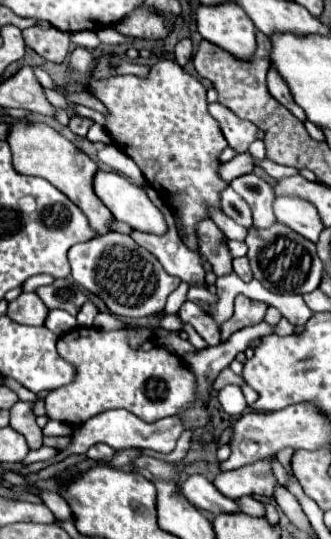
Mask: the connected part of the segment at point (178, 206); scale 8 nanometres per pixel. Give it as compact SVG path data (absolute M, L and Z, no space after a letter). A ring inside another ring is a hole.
M75 48L69 58L69 68L77 80L83 80L85 88L93 88L95 96L107 106L109 116L107 116L107 130L117 144L129 158L135 160L135 164L141 168L145 180L163 196L169 208L173 208L175 218L183 224L187 238L185 244L191 250L197 250L197 236L195 236L195 226L203 218L207 218L207 204L219 206L219 192L227 188L227 184L219 178L217 168L219 160L217 156L221 150L227 148L225 138L221 136L219 122L209 114L207 110L207 100L205 100L205 88L203 84L189 76L177 62L173 60L161 60L151 66L149 74L145 78L141 76L115 76L105 80L93 80L91 70L93 70L93 58L91 52L85 48Z

